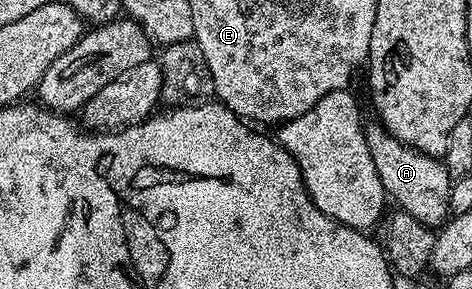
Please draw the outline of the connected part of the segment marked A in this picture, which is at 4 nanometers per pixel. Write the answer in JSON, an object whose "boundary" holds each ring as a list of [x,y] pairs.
{"boundary":[[[379,123],[365,124],[364,134],[366,147],[370,147],[370,155],[374,159],[374,167],[378,167],[378,179],[382,179],[385,194],[391,200],[393,197],[403,212],[414,215],[418,223],[433,227],[443,226],[452,213],[450,191],[454,180],[443,160],[402,143]]]}

